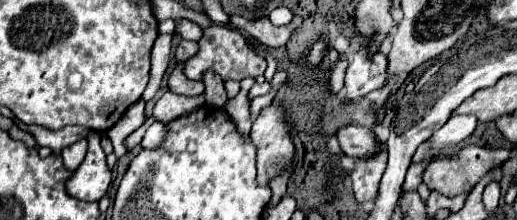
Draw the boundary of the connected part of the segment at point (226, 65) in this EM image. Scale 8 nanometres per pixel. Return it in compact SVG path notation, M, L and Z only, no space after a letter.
M212 25L202 31L202 37L198 41L198 53L182 63L182 71L186 73L188 79L202 79L206 71L214 71L224 81L228 81L228 79L242 81L246 77L264 75L266 57L260 55L256 49L252 49L248 39L238 29L230 29L224 25Z

